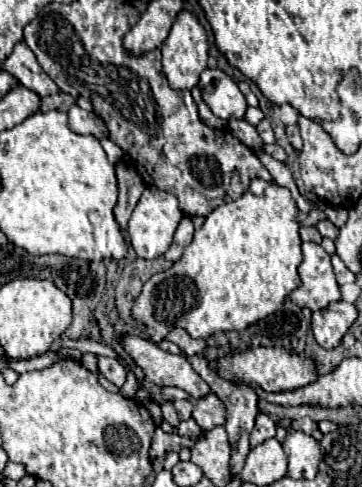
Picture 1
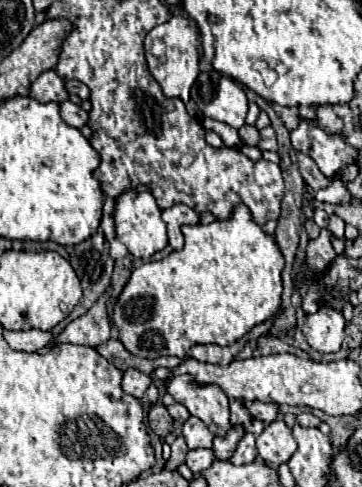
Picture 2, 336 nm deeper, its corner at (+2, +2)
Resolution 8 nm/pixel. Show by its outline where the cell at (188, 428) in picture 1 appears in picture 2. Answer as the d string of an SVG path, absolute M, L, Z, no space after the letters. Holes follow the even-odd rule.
M180 435L180 437L176 437L176 441L172 443L172 455L170 455L168 463L166 463L166 469L176 471L176 469L178 469L178 465L182 465L182 463L184 463L186 453L188 453L188 445L186 445L184 437Z

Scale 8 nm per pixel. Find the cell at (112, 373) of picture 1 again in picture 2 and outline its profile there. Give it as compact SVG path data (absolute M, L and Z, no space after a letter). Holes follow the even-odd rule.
M128 369L128 371L124 371L122 389L124 389L128 395L136 397L136 399L140 399L140 397L146 393L146 389L150 387L150 383L152 383L150 375L140 373L138 369Z

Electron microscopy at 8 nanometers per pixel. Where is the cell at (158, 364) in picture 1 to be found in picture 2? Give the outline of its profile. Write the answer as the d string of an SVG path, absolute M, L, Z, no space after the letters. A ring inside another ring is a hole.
M178 375L168 383L168 393L172 393L172 397L182 403L190 415L202 419L214 435L224 437L232 427L228 397L218 385L198 385L190 375Z

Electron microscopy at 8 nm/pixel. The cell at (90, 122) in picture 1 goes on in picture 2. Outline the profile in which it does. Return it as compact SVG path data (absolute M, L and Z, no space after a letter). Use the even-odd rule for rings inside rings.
M72 101L60 103L60 115L62 115L62 119L68 125L72 125L76 129L80 129L82 125L86 125L86 121L88 121L88 113L82 107L78 107L76 103L72 103Z

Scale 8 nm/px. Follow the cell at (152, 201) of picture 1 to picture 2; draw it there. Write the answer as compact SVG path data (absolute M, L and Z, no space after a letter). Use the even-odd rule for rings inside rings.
M124 191L114 201L114 215L112 217L114 217L114 227L116 227L116 239L120 239L134 257L148 259L156 251L160 251L168 245L166 223L160 217L160 209L158 209L152 193L142 191L142 193L134 195L134 191Z

